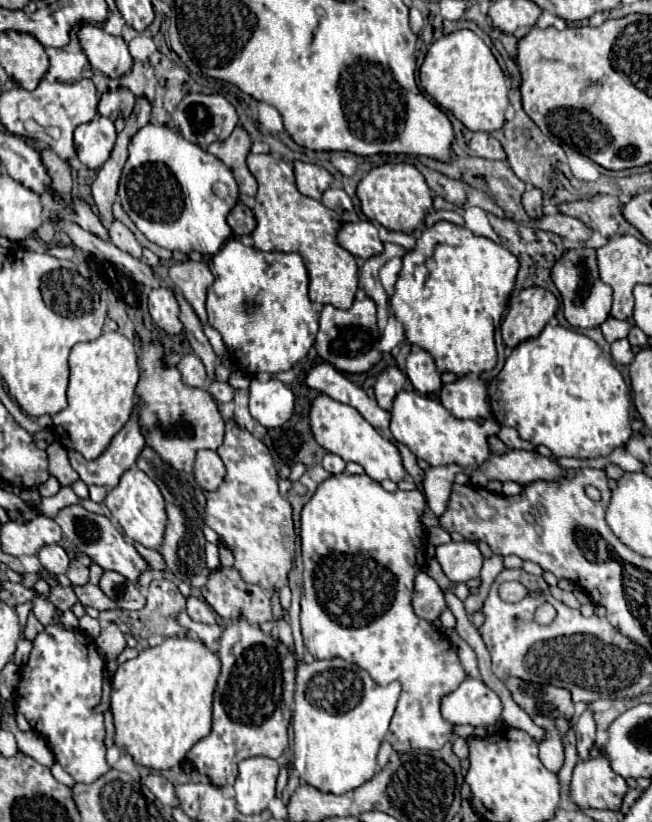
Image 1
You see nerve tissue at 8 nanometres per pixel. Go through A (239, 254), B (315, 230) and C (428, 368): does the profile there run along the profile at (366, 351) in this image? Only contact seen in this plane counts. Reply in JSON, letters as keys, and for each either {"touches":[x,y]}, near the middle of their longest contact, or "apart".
{"A":{"touches":[317,330]},"B":{"touches":[339,308]},"C":"apart"}

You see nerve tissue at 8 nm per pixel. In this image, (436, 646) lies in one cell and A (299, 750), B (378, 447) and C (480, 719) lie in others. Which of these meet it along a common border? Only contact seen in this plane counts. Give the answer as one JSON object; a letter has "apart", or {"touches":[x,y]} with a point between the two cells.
{"A":{"touches":[372,680]},"B":{"touches":[372,478]},"C":{"touches":[439,703]}}

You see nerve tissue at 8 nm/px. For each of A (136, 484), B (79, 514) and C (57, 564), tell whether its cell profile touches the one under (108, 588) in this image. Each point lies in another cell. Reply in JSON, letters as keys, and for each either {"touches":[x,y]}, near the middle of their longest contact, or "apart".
{"A":"apart","B":{"touches":[120,574]},"C":"apart"}

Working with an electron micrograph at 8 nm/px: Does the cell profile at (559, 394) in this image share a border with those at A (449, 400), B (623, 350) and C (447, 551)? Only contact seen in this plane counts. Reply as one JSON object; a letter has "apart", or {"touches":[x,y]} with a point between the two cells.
{"A":{"touches":[489,400]},"B":{"touches":[613,362]},"C":"apart"}

